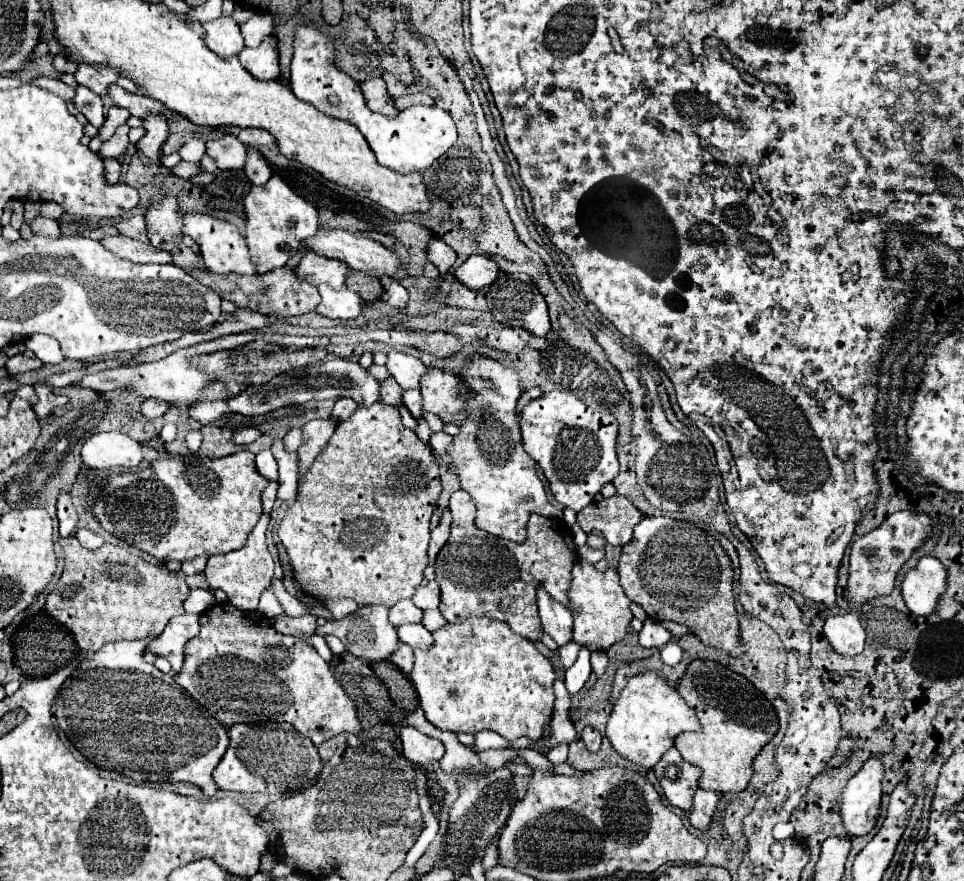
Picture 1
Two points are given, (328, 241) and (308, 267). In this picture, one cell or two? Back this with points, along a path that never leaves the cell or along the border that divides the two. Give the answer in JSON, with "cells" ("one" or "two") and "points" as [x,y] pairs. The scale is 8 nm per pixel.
{"cells":"two","points":[[309,249],[317,252],[317,254],[322,254],[323,256],[328,256],[348,264],[352,271]]}

